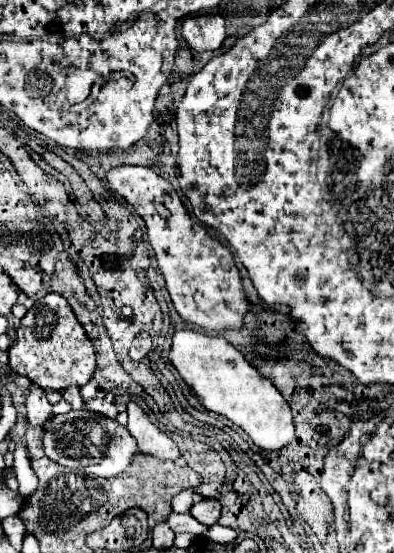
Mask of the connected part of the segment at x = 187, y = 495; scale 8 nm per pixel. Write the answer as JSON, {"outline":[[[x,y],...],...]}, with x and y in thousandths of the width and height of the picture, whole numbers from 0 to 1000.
{"outline":[[[459,888],[439,899],[434,913],[439,913],[439,924],[444,928],[475,928],[485,917],[490,917],[495,902],[490,902],[490,888]]]}

